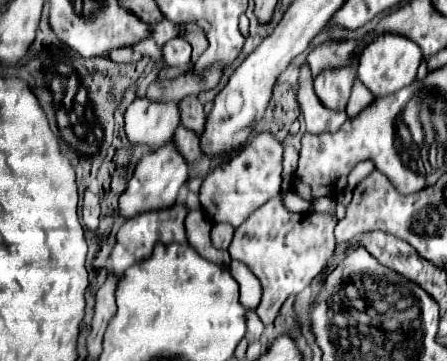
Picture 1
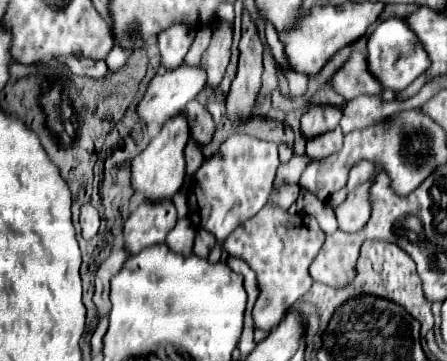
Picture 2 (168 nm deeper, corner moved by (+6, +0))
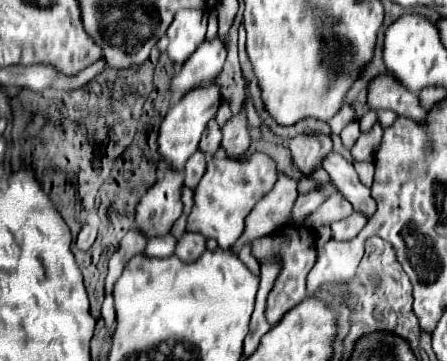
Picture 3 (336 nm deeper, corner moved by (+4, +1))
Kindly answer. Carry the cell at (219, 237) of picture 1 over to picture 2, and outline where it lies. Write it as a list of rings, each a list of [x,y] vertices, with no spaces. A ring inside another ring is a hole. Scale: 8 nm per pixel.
[[[198,229],[196,239],[194,239],[194,255],[206,257],[216,243],[218,241],[216,241],[216,237],[212,237],[212,233],[208,233],[206,229]]]

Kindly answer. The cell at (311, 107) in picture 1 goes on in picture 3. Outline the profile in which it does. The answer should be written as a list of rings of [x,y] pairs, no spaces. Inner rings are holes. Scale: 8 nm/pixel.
[[[330,152],[324,160],[324,170],[330,174],[330,180],[336,184],[336,190],[354,206],[356,212],[370,218],[376,212],[376,202],[370,196],[370,188],[366,188],[356,172],[354,166],[348,164],[340,154]]]

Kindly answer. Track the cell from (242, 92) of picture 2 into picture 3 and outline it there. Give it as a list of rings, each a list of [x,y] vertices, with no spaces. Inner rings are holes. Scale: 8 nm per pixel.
[[[244,110],[234,114],[222,128],[222,148],[230,158],[242,158],[250,146],[250,130],[246,126]]]

